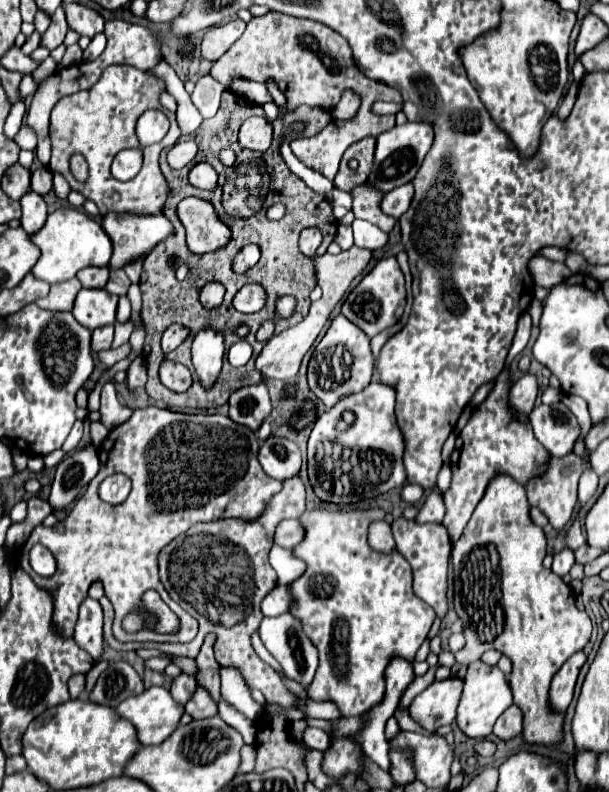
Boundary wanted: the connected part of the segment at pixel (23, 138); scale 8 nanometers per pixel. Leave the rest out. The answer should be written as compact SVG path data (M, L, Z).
M23 126L19 132L17 132L17 136L13 138L17 144L19 144L19 148L21 150L35 150L35 146L37 146L37 138L35 138L35 132L31 132L31 128L27 128L27 126Z

